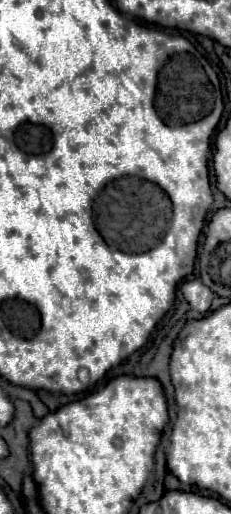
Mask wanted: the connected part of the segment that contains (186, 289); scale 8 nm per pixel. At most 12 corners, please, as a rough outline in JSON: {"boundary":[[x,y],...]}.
{"boundary":[[200,279],[186,281],[182,295],[190,309],[206,313],[214,293]]}

